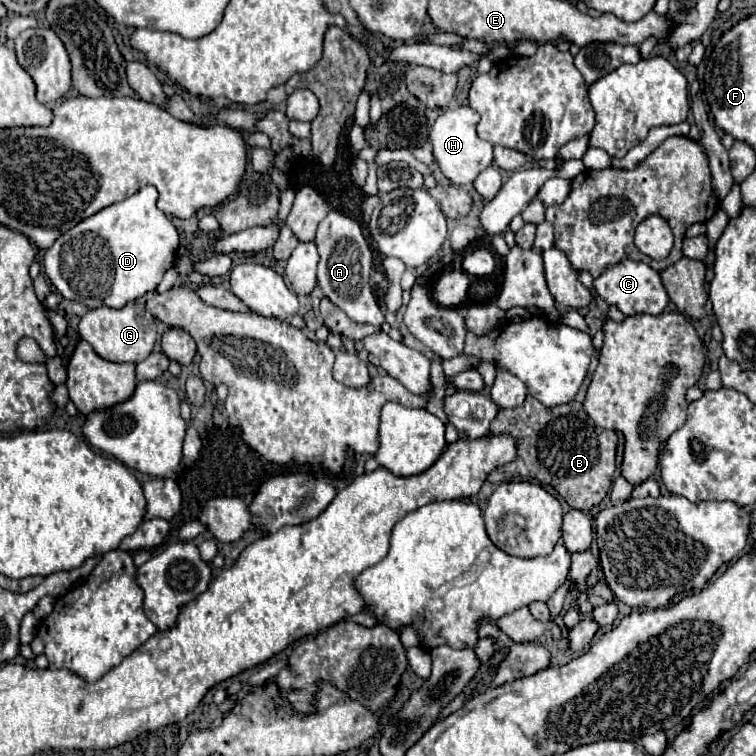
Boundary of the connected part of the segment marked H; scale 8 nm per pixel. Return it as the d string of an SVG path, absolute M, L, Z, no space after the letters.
M455 107L439 113L437 121L429 131L429 143L433 145L433 157L443 175L455 185L473 183L475 177L493 163L493 145L479 139L475 125L479 123L479 113L471 107Z

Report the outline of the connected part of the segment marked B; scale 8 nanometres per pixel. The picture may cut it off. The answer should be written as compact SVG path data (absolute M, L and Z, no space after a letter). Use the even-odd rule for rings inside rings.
M587 383L579 389L571 403L559 407L547 409L533 395L527 395L523 405L515 409L501 409L491 423L491 433L507 431L517 437L517 459L511 461L511 465L495 469L487 481L503 483L511 477L531 477L539 483L551 485L573 509L589 511L591 507L599 505L613 481L617 435L615 431L597 427L593 419L583 411L585 389Z

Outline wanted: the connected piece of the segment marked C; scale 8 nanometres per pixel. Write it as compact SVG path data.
M625 259L621 263L617 263L617 265L605 267L601 271L601 275L593 279L593 287L595 287L599 297L603 297L609 305L615 305L623 315L637 315L637 313L659 315L669 303L669 297L665 293L665 287L661 285L659 273L653 271L643 261Z

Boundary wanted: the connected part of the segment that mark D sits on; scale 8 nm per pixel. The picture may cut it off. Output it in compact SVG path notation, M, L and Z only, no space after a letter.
M147 185L147 187L141 187L137 193L133 193L131 197L101 209L93 217L81 221L79 225L63 233L51 245L51 249L47 249L43 257L43 271L47 279L53 283L53 287L65 299L83 303L89 309L101 307L101 305L121 309L129 301L135 301L149 291L155 291L163 279L163 273L173 267L175 253L179 247L177 229L173 227L171 219L157 209L155 203L157 203L157 189L153 185Z

